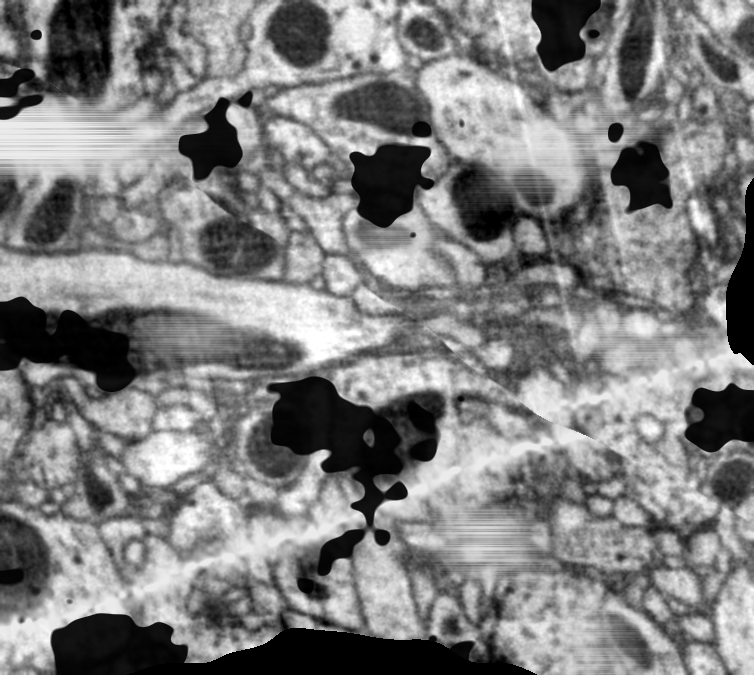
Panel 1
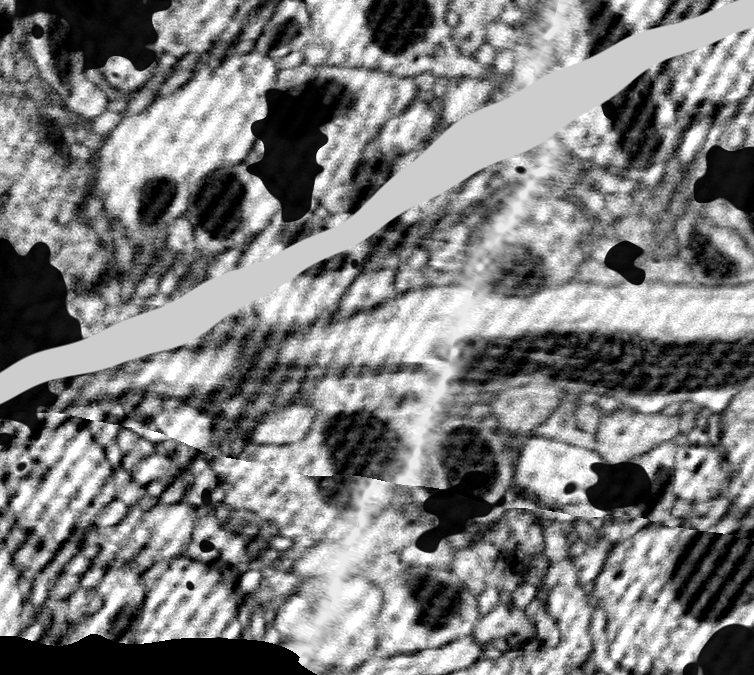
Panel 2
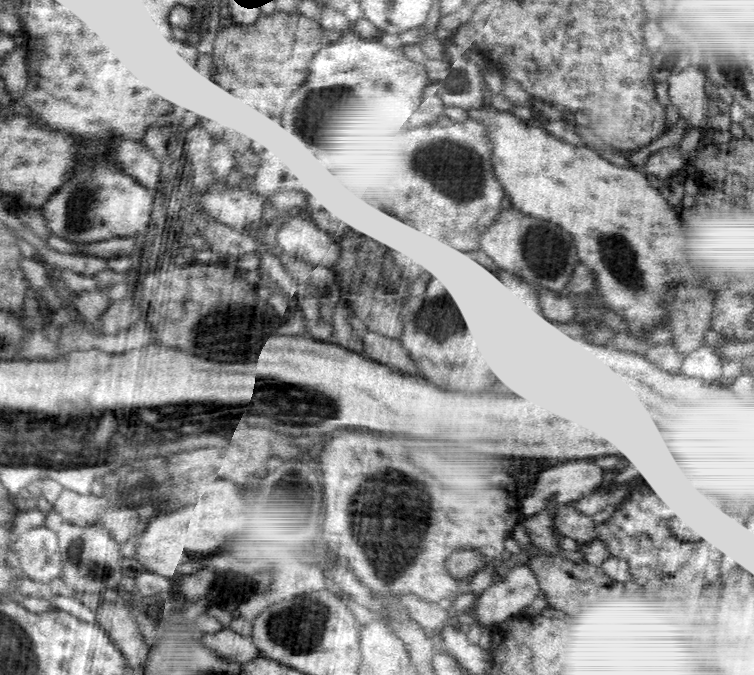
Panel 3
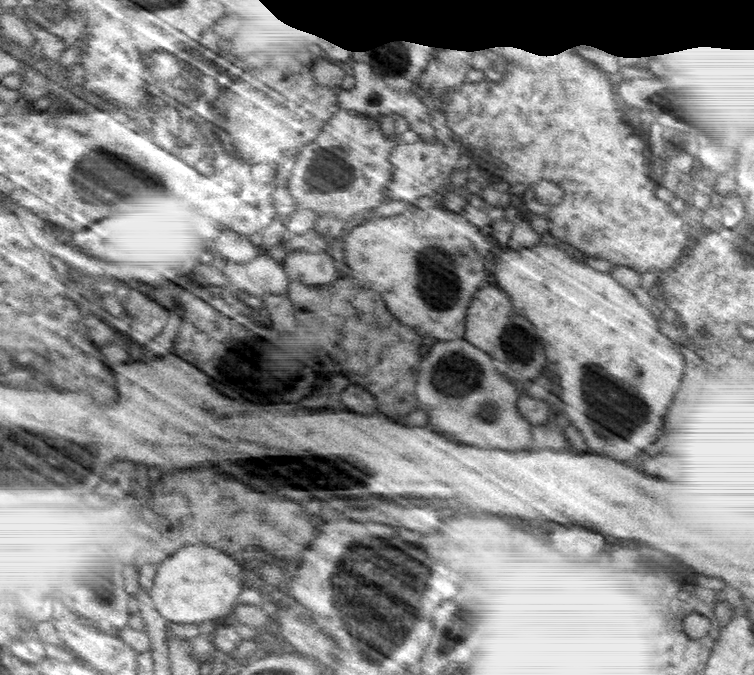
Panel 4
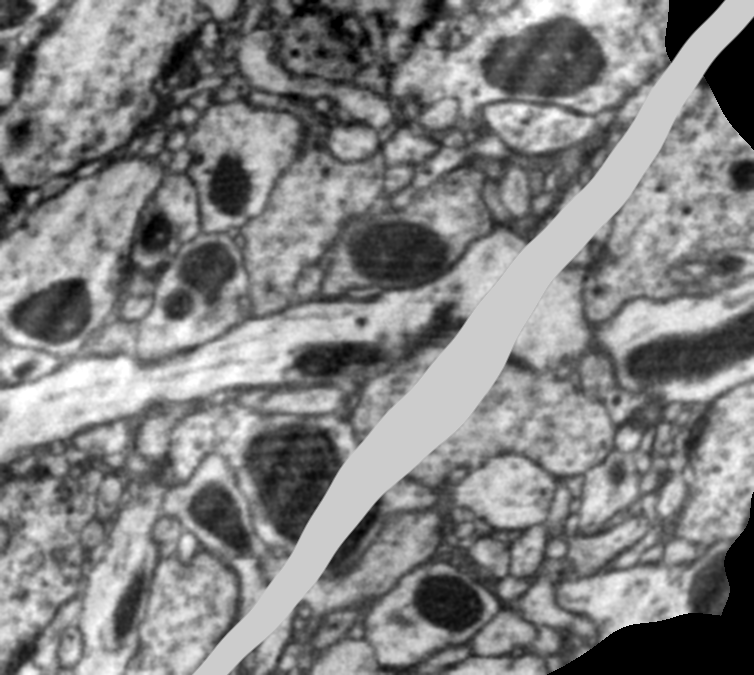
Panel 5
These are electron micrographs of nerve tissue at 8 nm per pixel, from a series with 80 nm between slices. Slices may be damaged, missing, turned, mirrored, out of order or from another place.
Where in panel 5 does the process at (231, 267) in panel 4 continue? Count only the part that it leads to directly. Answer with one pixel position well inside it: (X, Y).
(405, 148)

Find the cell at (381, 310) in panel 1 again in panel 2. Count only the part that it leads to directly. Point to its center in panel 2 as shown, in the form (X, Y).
(372, 289)

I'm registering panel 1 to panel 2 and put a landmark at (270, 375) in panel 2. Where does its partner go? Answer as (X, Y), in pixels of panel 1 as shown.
(452, 334)

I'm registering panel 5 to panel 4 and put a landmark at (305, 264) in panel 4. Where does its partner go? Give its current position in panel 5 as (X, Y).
(355, 148)

